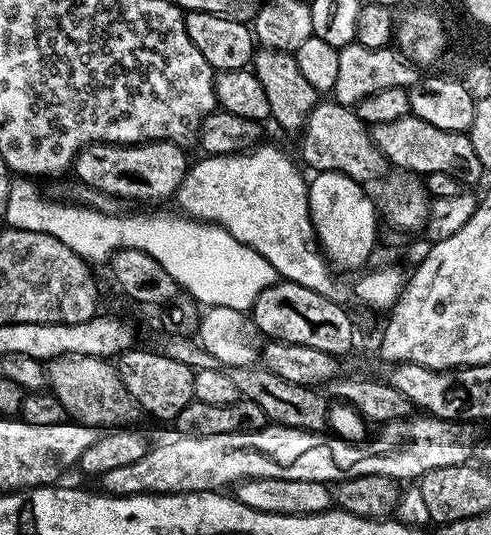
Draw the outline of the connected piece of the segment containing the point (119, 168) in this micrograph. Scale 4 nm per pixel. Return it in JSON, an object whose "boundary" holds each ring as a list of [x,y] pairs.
{"boundary":[[[151,140],[148,144],[130,146],[90,144],[77,154],[73,172],[79,175],[80,185],[114,196],[120,202],[167,200],[178,193],[189,167],[183,150],[183,144],[175,144],[172,140]]]}

